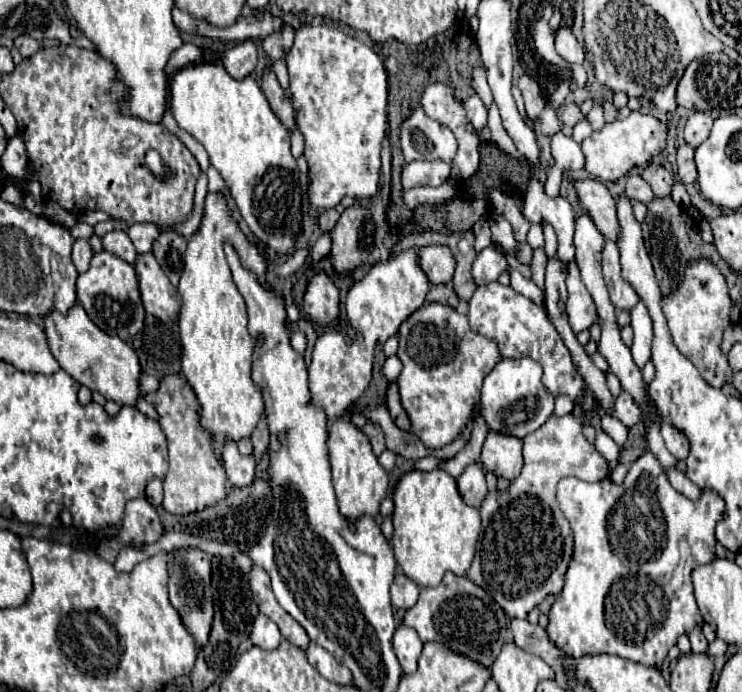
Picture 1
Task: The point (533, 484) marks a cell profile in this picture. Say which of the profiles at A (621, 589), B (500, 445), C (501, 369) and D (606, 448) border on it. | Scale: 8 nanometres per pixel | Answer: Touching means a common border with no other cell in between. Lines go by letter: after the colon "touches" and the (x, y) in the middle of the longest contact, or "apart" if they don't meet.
A: touches (569, 521)
B: touches (522, 461)
C: touches (537, 428)
D: touches (602, 456)

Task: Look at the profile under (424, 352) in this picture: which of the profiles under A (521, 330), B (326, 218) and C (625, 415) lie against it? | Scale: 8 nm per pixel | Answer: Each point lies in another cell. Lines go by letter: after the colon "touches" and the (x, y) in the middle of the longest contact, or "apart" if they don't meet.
A: touches (483, 335)
B: apart
C: apart

